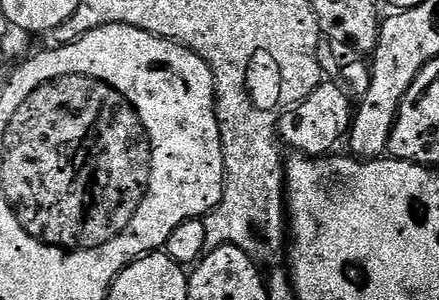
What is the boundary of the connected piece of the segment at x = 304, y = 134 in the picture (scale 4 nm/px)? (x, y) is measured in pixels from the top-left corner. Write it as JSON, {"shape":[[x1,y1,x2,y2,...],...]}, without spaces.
{"shape":[[323,82,308,94,305,101,288,109,279,118,276,127,281,143,291,148,291,153,311,158,322,158,333,153,338,143,343,143,354,119,355,109,350,108,350,96,338,82]]}

